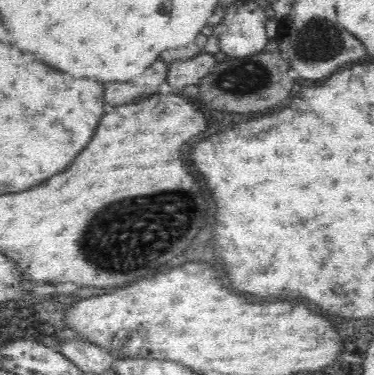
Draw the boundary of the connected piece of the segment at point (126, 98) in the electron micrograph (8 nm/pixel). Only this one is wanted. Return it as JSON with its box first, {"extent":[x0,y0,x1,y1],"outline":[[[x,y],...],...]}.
{"extent":[104,60,169,106],"outline":[[[156,60],[150,68],[146,68],[146,72],[140,78],[130,80],[128,84],[106,84],[104,102],[120,106],[120,104],[138,103],[142,99],[156,95],[158,86],[166,80],[168,68],[169,65],[164,64],[162,60]]]}

